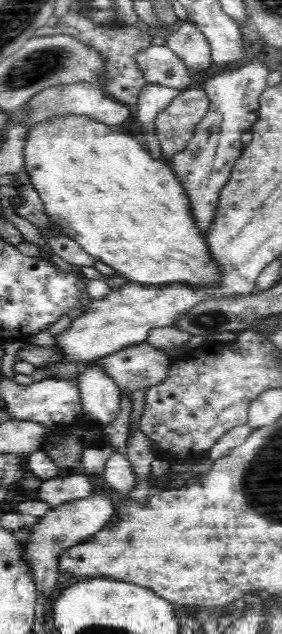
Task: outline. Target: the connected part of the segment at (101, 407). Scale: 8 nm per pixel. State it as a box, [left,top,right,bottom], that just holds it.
[77,363,122,426]

